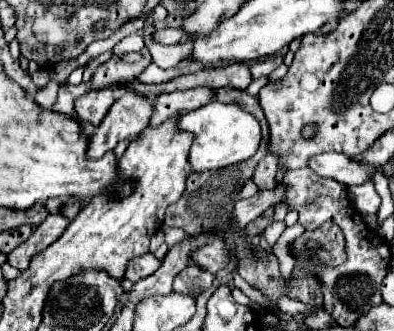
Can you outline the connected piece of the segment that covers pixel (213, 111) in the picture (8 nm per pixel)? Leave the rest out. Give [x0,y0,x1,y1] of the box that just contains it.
[179,100,263,172]

